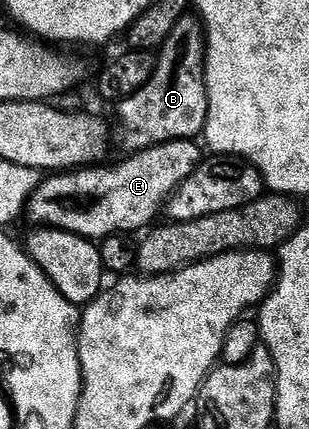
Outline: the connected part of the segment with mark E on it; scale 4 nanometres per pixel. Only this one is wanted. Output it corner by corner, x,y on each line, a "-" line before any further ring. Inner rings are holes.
169,140
166,144
157,144
154,148
145,148
143,152
127,155
125,157
127,160
122,160
119,164
112,165
111,168
86,166
81,170
67,170
61,174
51,175
49,178
43,179
39,183
38,189
32,194
28,205
28,217
30,216
31,225
75,232
77,236
84,236
95,242
117,232
137,233
137,228
145,229
157,221
154,219
157,218
158,212
160,216
170,195
202,163
204,153
196,145
194,140

